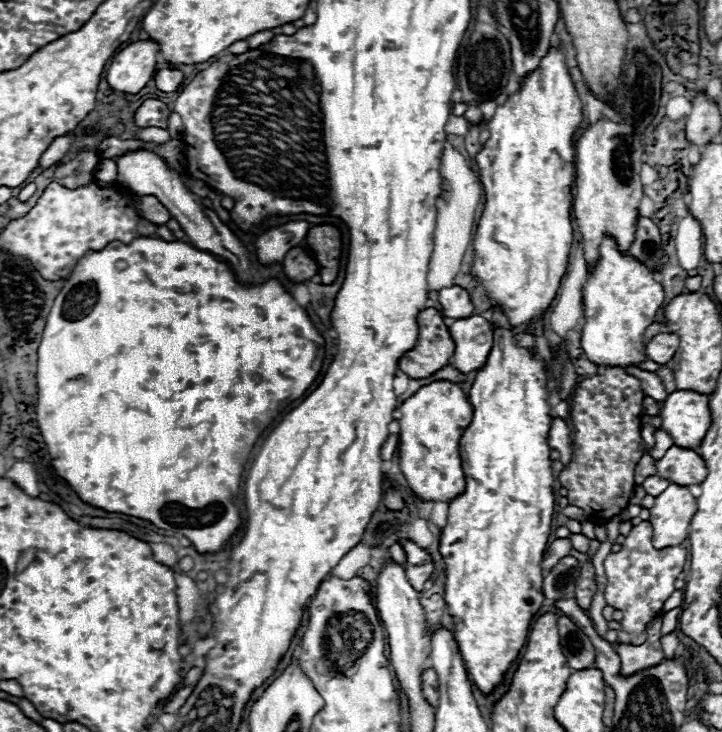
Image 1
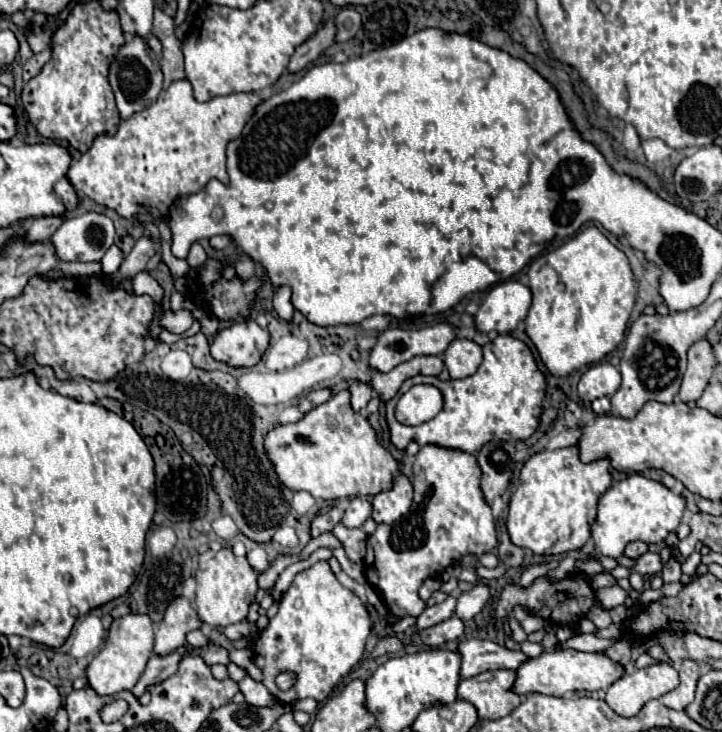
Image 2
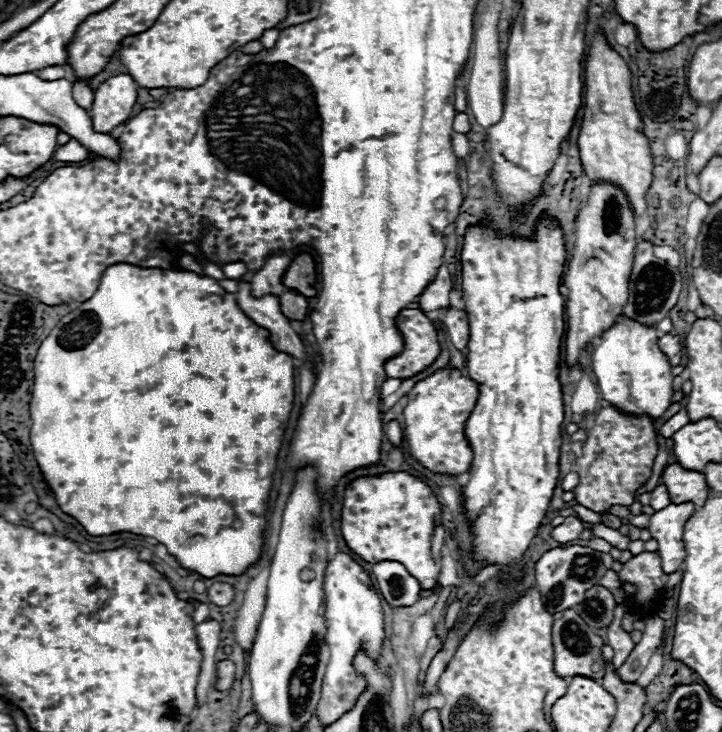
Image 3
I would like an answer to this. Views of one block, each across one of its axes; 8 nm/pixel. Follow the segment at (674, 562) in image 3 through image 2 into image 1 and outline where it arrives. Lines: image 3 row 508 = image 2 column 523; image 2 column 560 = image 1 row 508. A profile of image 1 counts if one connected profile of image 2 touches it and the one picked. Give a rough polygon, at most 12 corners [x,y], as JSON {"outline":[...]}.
{"outline":[[670,484],[650,508],[654,546],[682,544],[696,512],[688,486]]}

